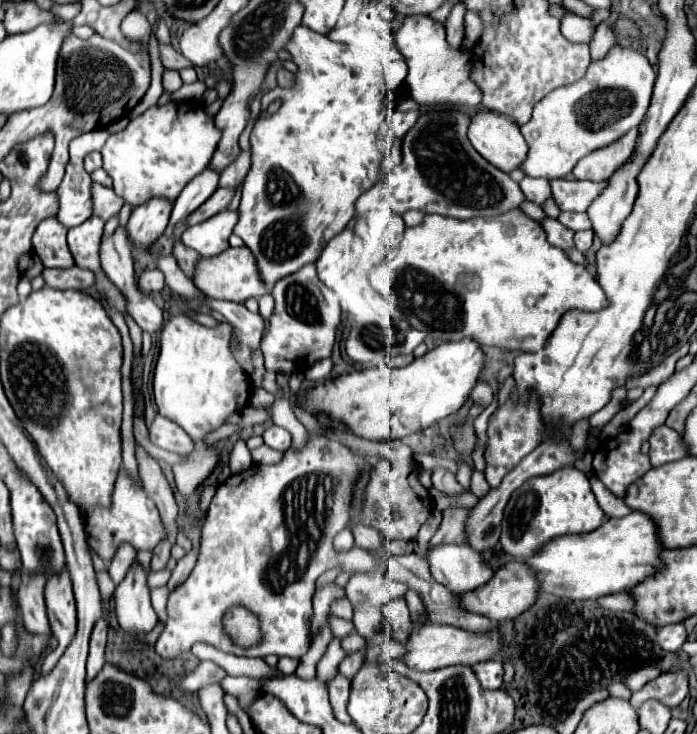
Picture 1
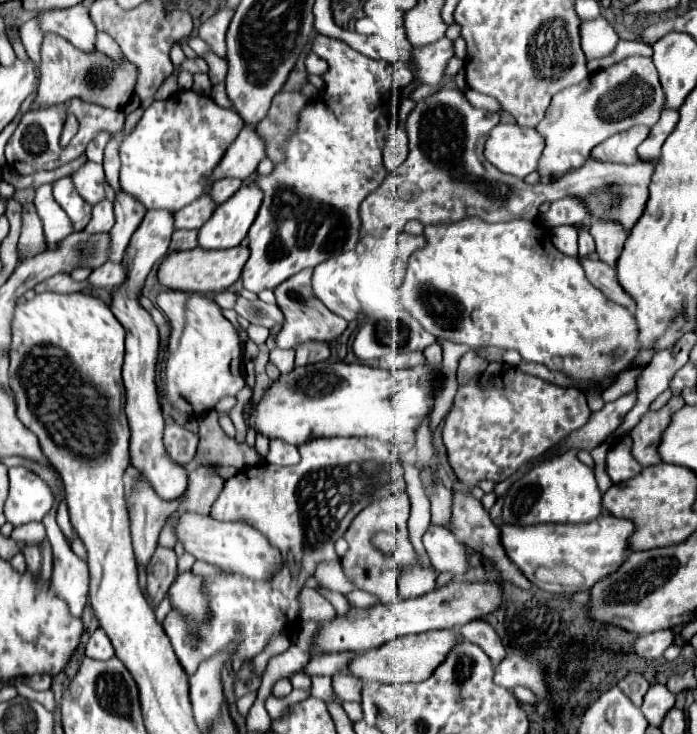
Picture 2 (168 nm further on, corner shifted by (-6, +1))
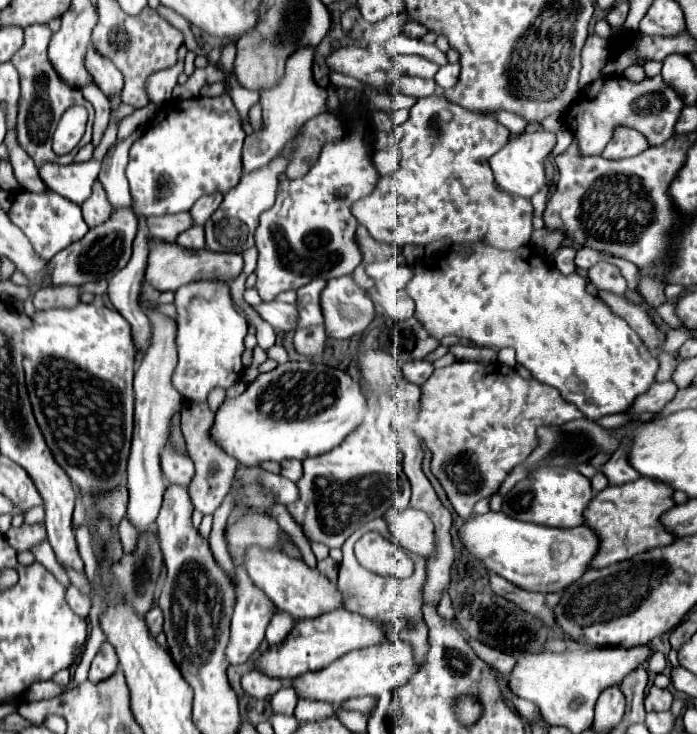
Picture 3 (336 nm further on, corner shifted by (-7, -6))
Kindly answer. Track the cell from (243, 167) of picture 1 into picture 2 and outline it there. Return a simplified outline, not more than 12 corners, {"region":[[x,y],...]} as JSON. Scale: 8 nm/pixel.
{"region":[[219,179],[209,195],[225,203],[241,189],[241,179]]}

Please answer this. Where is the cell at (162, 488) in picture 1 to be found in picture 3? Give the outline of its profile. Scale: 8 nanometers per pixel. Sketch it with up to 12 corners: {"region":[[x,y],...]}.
{"region":[[156,606],[146,614],[150,634],[162,632],[162,610]]}

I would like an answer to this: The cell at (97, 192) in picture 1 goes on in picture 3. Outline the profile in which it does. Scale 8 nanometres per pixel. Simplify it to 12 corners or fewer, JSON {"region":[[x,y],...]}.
{"region":[[100,162],[42,164],[50,190],[82,204],[92,192]]}

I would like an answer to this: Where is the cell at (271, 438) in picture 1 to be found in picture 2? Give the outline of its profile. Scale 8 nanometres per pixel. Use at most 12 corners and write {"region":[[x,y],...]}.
{"region":[[273,439],[265,459],[273,465],[295,465],[295,445]]}

